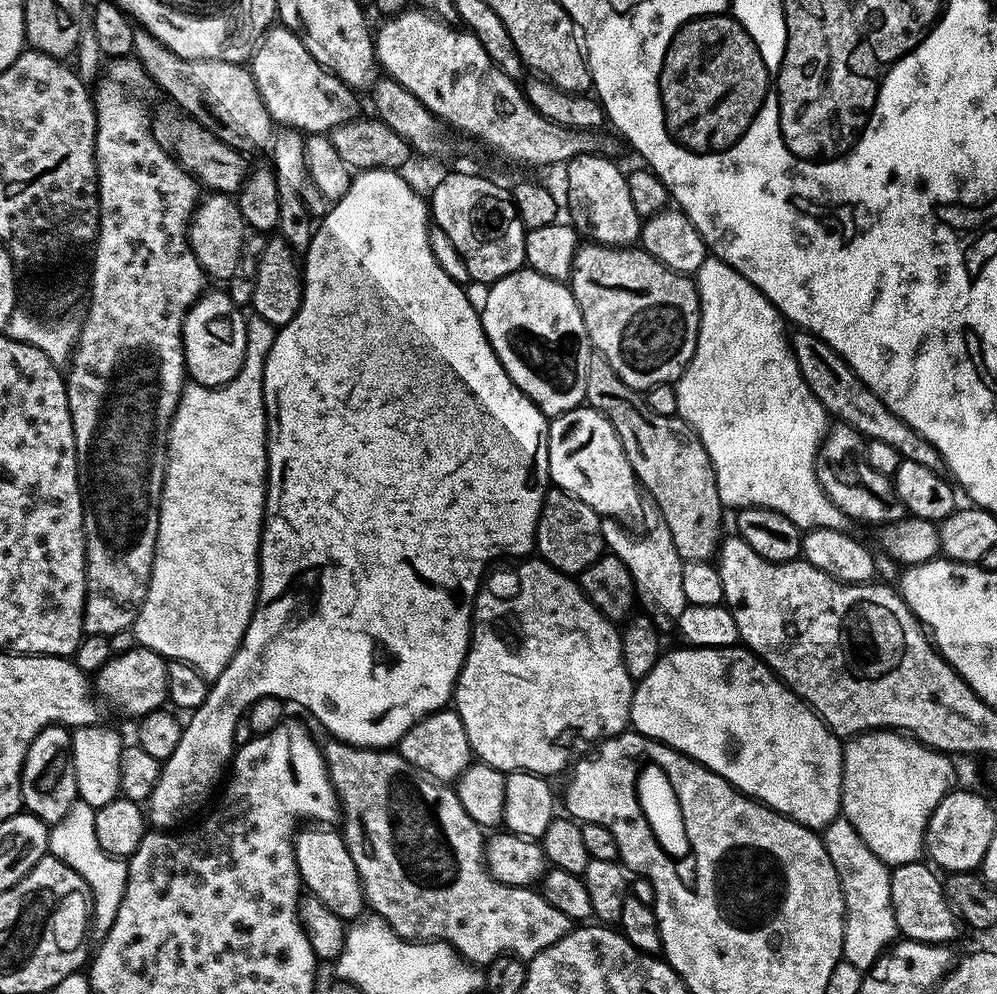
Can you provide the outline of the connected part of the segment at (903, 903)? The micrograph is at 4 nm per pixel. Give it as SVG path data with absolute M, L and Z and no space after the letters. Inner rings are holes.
M927 863L898 864L891 869L891 874L890 902L897 933L903 939L921 940L924 944L951 945L952 940L959 938L962 921L946 898L941 877L936 877L937 873Z

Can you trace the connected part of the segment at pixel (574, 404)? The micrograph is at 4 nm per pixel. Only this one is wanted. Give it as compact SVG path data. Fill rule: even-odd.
M525 266L494 281L485 292L480 321L514 386L549 418L581 407L585 403L586 366L594 349L571 287Z

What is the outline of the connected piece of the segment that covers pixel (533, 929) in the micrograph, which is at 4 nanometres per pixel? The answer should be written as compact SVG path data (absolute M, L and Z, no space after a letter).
M328 738L325 741L322 744L322 751L332 784L336 788L336 797L340 799L342 825L344 824L342 835L345 842L348 843L350 858L354 858L354 866L358 866L358 874L364 887L364 899L367 907L375 915L384 919L403 940L441 940L454 950L458 950L458 954L472 964L487 966L491 964L494 958L509 954L518 956L527 962L542 950L554 946L554 942L558 942L569 932L570 919L566 914L562 914L562 911L552 906L539 891L532 888L506 886L489 874L488 867L484 864L485 833L480 825L474 822L474 818L470 818L470 814L466 814L462 802L447 783L433 780L425 772L419 772L413 764L406 762L406 758L400 756L399 751L383 748L359 748L356 744L348 744L344 740L335 738Z

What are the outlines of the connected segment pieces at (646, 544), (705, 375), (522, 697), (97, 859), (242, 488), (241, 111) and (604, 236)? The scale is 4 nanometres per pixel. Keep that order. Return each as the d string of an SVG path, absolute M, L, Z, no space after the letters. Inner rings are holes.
M604 518L601 519L600 529L604 535L605 549L618 557L626 570L630 570L630 578L636 587L636 599L643 615L649 616L661 633L671 633L678 618L682 618L682 610L688 608L689 602L682 590L682 570L686 561L678 554L678 550L674 550L670 526L666 526L664 520L653 518L648 524L648 533L645 536L631 536L628 533L631 531L621 521Z
M718 259L704 260L694 279L700 295L700 329L692 360L675 381L678 415L698 433L702 446L706 446L706 454L710 454L720 503L728 510L778 510L778 514L786 514L801 530L847 529L848 515L834 506L816 476L816 461L830 427L830 417L798 370L786 332L784 336L785 321L776 307L742 278L738 270Z
M524 558L513 572L496 572L481 583L476 594L476 602L472 610L472 639L468 645L468 656L456 680L454 693L454 710L462 718L462 726L466 726L466 734L470 738L473 753L483 763L494 766L502 773L534 772L538 776L552 778L555 772L560 772L573 763L572 747L579 740L596 740L601 737L618 736L629 727L632 715L632 694L634 682L630 674L626 674L626 666L622 662L620 649L620 632L617 625L606 619L597 608L590 603L579 583L569 573L551 568L545 560Z
M77 798L64 817L51 825L48 833L49 853L66 862L66 866L86 882L92 895L92 919L88 925L88 943L92 946L98 946L106 934L110 934L110 926L114 926L114 918L118 918L118 906L122 906L122 894L128 881L127 859L106 854L106 850L98 846L98 837L94 834L95 817L96 809Z
M253 315L247 321L248 350L242 370L223 388L203 388L200 384L189 383L180 395L176 417L168 429L164 489L160 495L160 521L156 539L156 557L152 563L152 580L148 583L148 593L140 607L138 617L138 644L141 648L154 650L165 660L181 660L198 669L210 682L214 682L226 670L230 658L240 649L242 638L250 626L250 618L256 609L256 592L260 588L260 530L264 527L264 499L268 493L268 419L264 413L264 359L268 356L276 332L261 316Z
M142 27L136 28L132 51L146 70L149 81L157 84L181 108L180 112L191 117L201 128L208 129L243 154L256 152L259 148L267 149L271 145L274 121L266 110L266 102L262 102L262 94L258 94L251 71L245 65L178 58L178 54L162 46L154 34Z
M582 154L581 156L576 156L573 160L568 161L566 165L566 171L568 171L568 173L564 176L565 182L568 183L568 208L566 204L566 212L569 212L569 214L572 215L572 217L570 217L572 227L576 229L581 237L587 238L591 243L609 244L611 248L627 248L635 245L637 241L639 241L642 217L634 210L634 201L630 198L630 186L628 185L625 169L620 169L616 163L617 161L615 159L607 156L591 156L590 154Z

